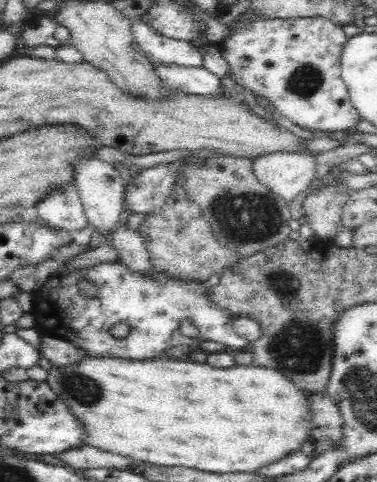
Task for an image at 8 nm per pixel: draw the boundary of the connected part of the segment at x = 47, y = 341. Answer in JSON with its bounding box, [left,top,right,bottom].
[37,335,85,367]

